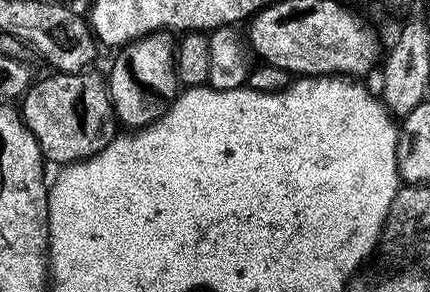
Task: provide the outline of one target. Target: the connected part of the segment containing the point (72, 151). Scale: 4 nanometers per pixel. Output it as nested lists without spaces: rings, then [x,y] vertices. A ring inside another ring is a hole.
[[[93,71],[82,73],[58,73],[53,72],[52,77],[44,77],[30,85],[27,93],[19,102],[20,116],[23,117],[26,127],[38,139],[38,147],[42,151],[45,162],[63,167],[71,161],[83,161],[85,157],[102,151],[118,133],[116,109],[112,105],[112,96],[108,90],[107,80]]]

